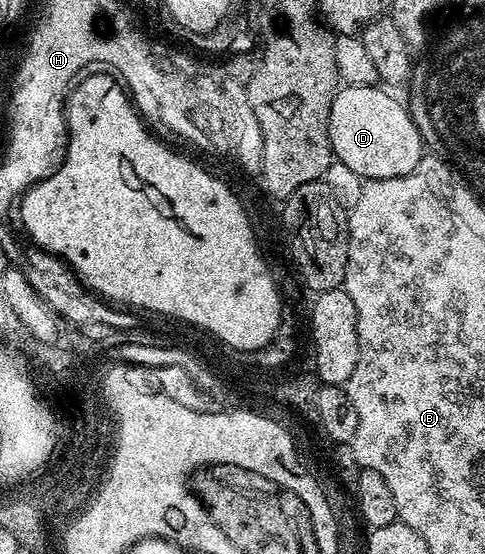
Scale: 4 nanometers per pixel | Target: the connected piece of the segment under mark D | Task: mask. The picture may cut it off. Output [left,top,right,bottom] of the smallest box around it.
[330,84,422,180]

